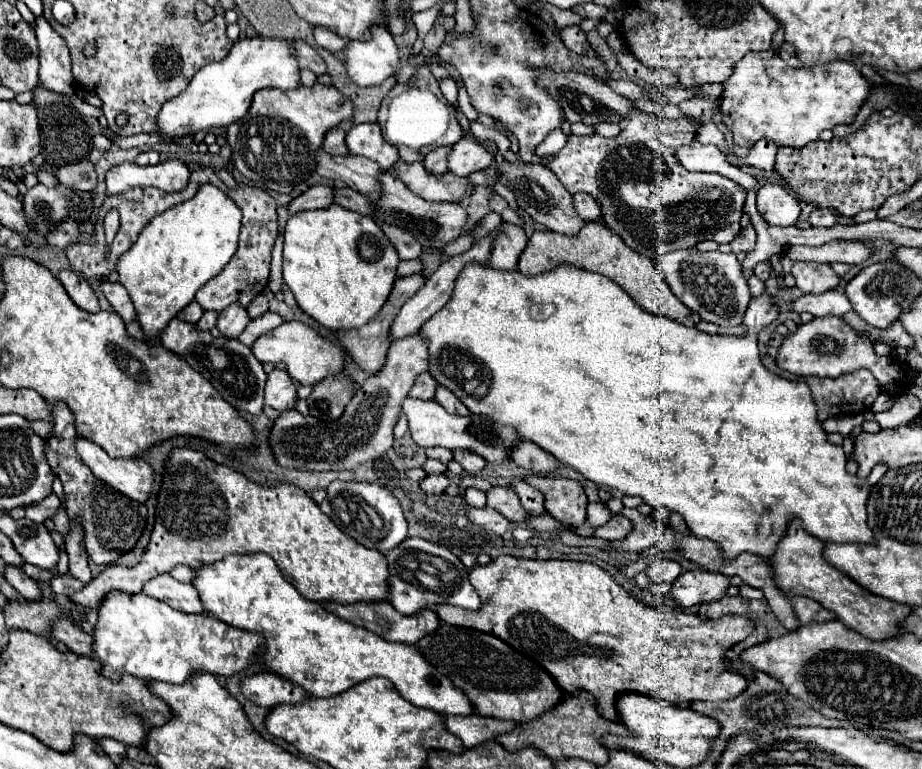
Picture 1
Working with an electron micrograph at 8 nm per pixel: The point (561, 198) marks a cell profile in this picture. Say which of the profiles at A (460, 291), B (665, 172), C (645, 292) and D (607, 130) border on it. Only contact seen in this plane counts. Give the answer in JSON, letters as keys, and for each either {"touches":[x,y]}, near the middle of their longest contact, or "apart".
{"A":"apart","B":{"touches":[559,179]},"C":{"touches":[564,233]},"D":"apart"}

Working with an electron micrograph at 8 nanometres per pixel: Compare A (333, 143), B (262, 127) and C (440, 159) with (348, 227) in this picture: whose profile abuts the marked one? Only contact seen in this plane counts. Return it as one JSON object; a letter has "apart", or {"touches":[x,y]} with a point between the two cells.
{"A":"apart","B":"apart","C":"apart"}

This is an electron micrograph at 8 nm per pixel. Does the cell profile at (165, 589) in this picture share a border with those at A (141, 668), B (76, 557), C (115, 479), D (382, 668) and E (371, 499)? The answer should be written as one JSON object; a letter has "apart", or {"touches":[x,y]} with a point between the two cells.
{"A":{"touches":[170,605]},"B":"apart","C":"apart","D":{"touches":[199,597]},"E":"apart"}

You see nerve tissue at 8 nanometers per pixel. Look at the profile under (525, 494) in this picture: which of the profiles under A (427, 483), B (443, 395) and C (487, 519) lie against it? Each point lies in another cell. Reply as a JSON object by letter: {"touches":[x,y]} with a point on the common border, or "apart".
{"A":"apart","B":"apart","C":"apart"}

